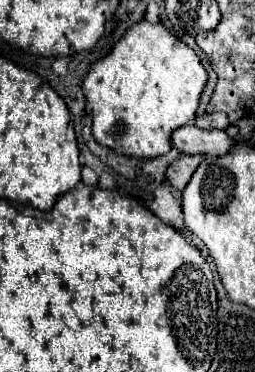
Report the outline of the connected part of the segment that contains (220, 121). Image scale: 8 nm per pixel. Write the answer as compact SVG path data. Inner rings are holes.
M210 113L208 117L198 117L196 125L204 127L204 129L226 129L230 123L228 123L226 115L222 115L222 113Z

